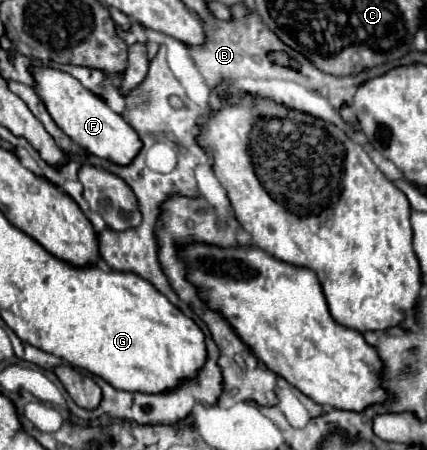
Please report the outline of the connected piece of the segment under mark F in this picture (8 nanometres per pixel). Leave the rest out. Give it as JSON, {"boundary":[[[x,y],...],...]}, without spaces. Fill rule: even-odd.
{"boundary":[[[42,65],[32,69],[32,77],[36,83],[34,89],[46,105],[50,117],[78,147],[118,165],[128,165],[138,155],[142,147],[138,133],[118,113],[114,113],[98,95],[82,87],[82,83],[74,79],[70,73]]]}

